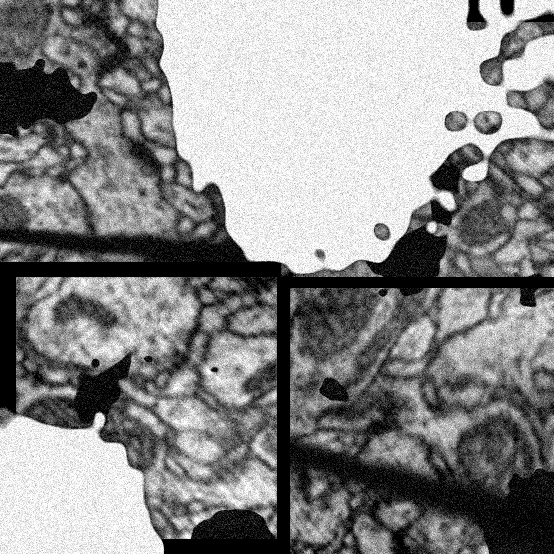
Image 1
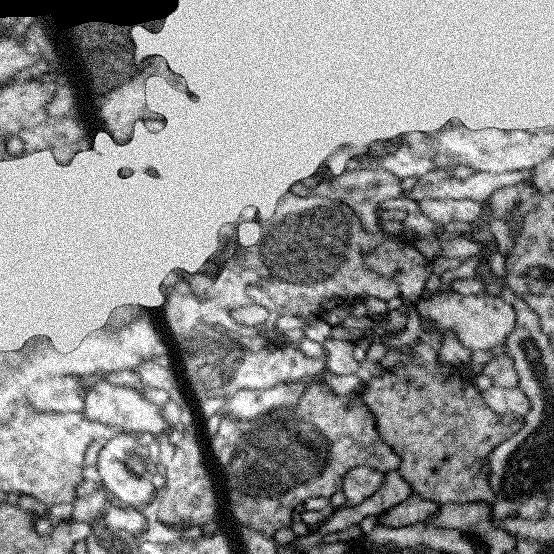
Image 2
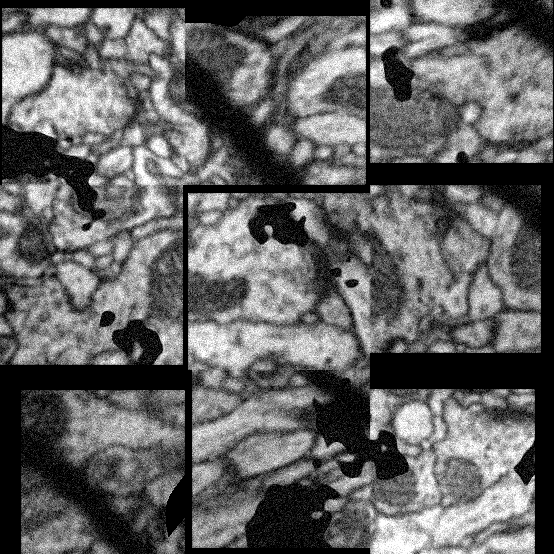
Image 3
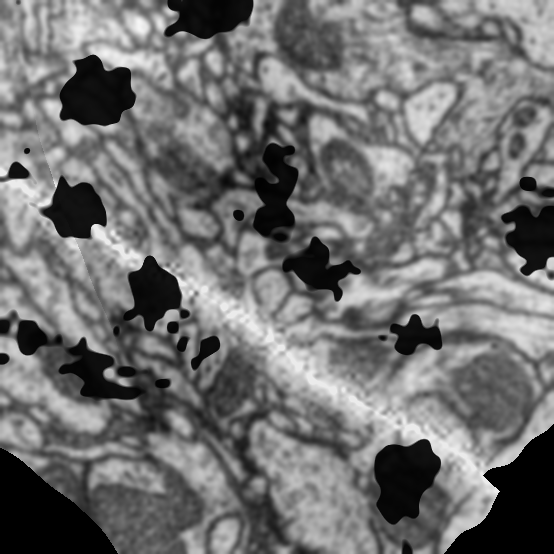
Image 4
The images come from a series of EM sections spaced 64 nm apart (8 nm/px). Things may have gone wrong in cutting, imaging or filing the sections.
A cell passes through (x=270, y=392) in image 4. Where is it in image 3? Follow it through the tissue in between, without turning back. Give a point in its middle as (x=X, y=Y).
(x=213, y=375)

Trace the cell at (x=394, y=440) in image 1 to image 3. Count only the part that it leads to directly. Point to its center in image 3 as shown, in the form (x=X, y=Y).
(x=141, y=40)

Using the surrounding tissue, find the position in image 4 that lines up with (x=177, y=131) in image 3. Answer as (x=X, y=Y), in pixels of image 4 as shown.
(x=465, y=152)

